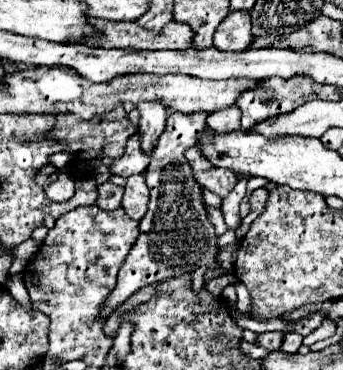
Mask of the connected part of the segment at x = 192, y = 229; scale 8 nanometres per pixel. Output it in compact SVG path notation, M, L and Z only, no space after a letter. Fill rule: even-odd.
M174 112L166 120L166 132L160 136L160 144L152 156L152 162L146 170L146 184L150 188L150 204L146 216L140 220L140 236L126 256L118 272L116 288L110 292L106 302L100 308L100 318L106 320L122 302L126 302L136 290L180 276L182 272L194 272L196 268L208 266L208 270L218 270L216 254L216 234L214 226L208 222L206 208L202 202L202 190L192 178L192 170L182 156L186 148L194 146L206 128L206 112L182 114Z

